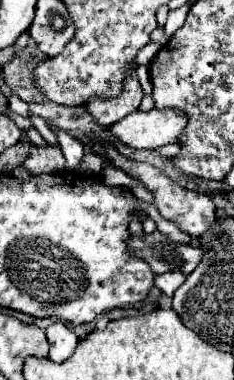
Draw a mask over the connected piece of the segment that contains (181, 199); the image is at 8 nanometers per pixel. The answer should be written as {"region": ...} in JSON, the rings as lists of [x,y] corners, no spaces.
{"region":[[[106,146],[106,160],[112,164],[112,166],[118,166],[122,168],[126,174],[130,174],[134,180],[140,180],[144,186],[148,186],[148,190],[154,194],[156,198],[156,208],[160,210],[160,214],[172,222],[176,222],[184,232],[188,232],[190,236],[194,238],[200,238],[208,226],[216,220],[216,208],[214,208],[214,202],[210,196],[206,194],[198,194],[198,192],[192,192],[192,190],[184,190],[180,188],[176,182],[172,182],[164,172],[160,172],[158,168],[146,164],[146,162],[132,162],[124,156],[120,156],[112,146]]]}

